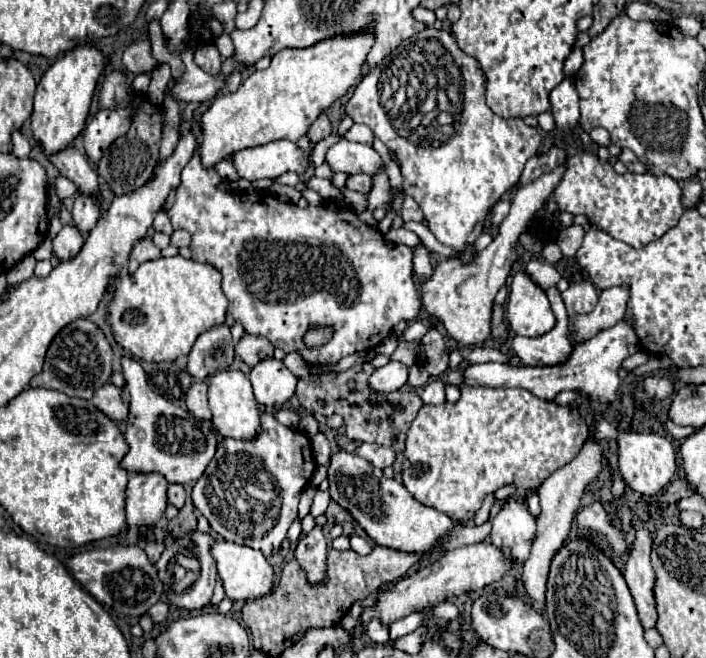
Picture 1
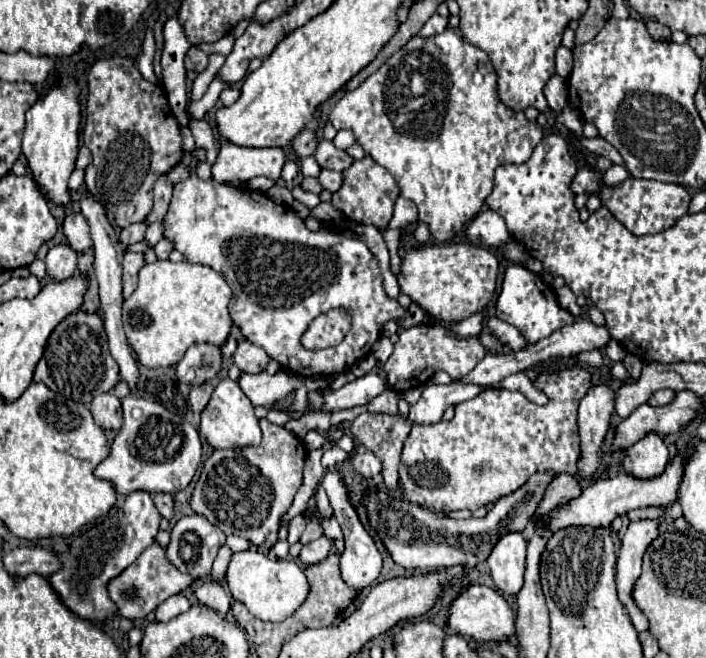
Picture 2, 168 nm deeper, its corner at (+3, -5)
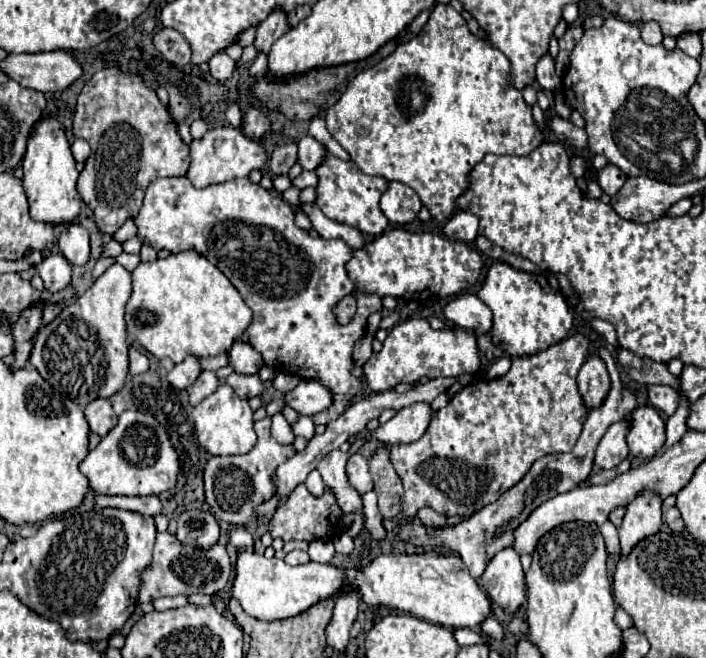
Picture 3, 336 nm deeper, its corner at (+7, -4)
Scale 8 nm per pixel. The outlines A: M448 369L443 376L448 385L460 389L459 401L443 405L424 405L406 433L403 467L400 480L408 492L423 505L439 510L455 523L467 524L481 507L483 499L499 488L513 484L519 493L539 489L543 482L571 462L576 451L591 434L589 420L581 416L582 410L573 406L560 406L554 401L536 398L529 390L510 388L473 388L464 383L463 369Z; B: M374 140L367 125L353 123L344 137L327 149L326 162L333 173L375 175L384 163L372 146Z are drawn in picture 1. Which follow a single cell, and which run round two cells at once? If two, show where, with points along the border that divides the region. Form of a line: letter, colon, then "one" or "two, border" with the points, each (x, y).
A: one
B: two, border (344, 138), (358, 141), (371, 145)

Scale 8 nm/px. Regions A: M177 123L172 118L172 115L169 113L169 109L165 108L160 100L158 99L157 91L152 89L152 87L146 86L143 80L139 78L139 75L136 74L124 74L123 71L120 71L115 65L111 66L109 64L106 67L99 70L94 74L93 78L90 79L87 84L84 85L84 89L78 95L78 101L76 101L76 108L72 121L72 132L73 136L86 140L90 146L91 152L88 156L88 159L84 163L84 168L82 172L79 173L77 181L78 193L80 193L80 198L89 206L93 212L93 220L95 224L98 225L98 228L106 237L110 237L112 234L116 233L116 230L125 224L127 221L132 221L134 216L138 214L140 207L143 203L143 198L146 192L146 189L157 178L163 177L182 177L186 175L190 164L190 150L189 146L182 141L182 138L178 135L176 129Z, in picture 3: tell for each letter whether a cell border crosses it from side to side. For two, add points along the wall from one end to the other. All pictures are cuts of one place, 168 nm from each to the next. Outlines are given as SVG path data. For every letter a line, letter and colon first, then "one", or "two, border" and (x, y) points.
A: one

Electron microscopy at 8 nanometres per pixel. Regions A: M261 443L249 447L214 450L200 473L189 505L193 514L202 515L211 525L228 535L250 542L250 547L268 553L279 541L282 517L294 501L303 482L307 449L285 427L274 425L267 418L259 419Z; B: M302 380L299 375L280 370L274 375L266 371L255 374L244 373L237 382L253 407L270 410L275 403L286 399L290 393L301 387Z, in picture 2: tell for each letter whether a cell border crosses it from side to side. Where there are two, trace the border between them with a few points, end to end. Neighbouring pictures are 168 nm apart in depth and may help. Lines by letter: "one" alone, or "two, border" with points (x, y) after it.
A: one
B: one

